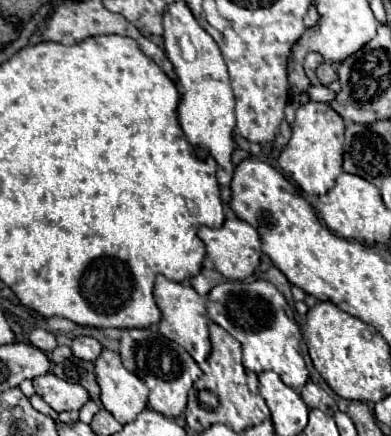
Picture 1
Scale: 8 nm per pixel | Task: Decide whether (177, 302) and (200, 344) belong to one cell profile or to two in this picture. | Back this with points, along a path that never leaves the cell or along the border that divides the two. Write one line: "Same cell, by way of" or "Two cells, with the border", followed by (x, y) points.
Same cell, by way of (196, 338)

